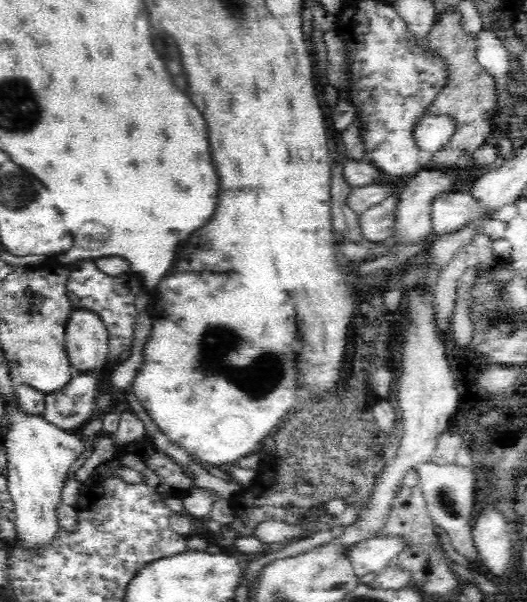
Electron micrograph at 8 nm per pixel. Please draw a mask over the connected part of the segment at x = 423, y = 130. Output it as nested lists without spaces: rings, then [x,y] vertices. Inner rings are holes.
[[[426,114],[417,122],[414,139],[421,152],[434,155],[445,149],[456,130],[457,120],[452,115]]]

